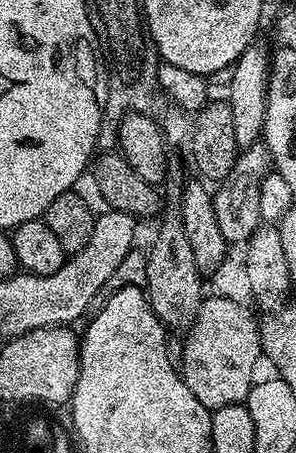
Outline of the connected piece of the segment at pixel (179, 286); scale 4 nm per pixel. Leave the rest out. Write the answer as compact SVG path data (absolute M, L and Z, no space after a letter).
M177 161L170 162L165 174L163 195L167 200L168 206L169 203L173 206L173 211L166 210L164 212L163 218L160 220L160 222L162 221L161 228L158 229L157 236L154 237L153 244L149 247L149 255L147 251L147 258L143 263L143 290L149 297L149 304L153 312L160 317L162 323L169 329L173 329L173 327L188 328L189 324L197 316L197 311L201 307L201 300L203 298L203 292L201 292L203 272L195 261L195 252L191 250L191 241L187 241L187 233L183 229L181 212L177 210L181 206L181 198L183 197L183 189L186 182L187 176L185 176L184 169L177 164Z

